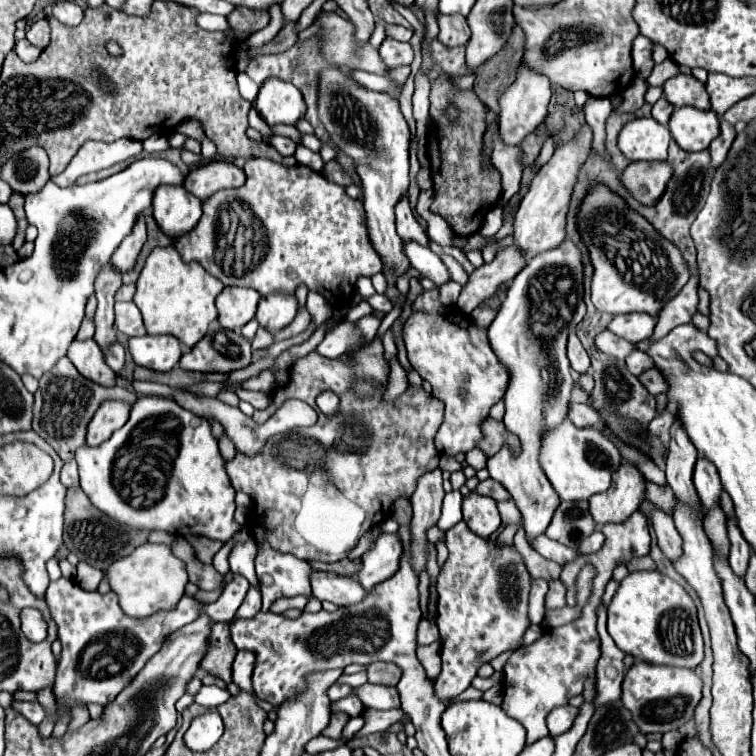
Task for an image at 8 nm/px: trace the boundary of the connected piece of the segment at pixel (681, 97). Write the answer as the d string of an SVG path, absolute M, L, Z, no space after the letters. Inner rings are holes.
M677 74L669 78L663 84L663 94L675 108L695 106L699 110L709 110L709 94L705 90L705 84L693 76Z

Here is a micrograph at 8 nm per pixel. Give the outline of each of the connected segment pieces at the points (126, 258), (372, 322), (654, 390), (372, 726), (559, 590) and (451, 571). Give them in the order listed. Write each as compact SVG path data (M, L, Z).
M141 214L141 218L137 218L135 226L133 226L133 234L129 234L129 238L125 238L121 242L121 246L113 252L113 266L119 270L119 272L127 272L133 268L139 252L141 252L141 246L145 242L145 218Z
M365 316L365 318L361 318L361 320L357 322L357 326L361 328L361 332L363 332L363 336L365 336L365 344L375 338L375 334L377 334L377 330L379 330L379 324L381 324L381 320L379 320L377 316Z
M651 368L651 370L645 370L641 376L641 384L655 396L655 394L661 394L665 390L669 390L669 384L667 384L667 378L659 374L657 368Z
M401 708L387 711L367 709L363 716L365 718L365 724L363 728L356 733L356 738L367 736L371 732L386 731L392 724L400 721L401 717L404 716L404 712Z
M551 580L549 582L549 592L545 596L545 608L547 610L555 610L555 608L563 608L565 606L565 584L561 580Z
M461 520L451 530L447 530L447 548L449 558L443 564L437 576L437 628L441 634L441 674L435 682L435 694L441 702L459 696L463 690L471 686L471 680L477 676L477 670L483 662L491 662L497 654L505 650L517 650L523 644L523 634L529 628L527 604L531 590L531 574L525 568L521 554L507 544L499 544L497 538L481 538L467 528Z

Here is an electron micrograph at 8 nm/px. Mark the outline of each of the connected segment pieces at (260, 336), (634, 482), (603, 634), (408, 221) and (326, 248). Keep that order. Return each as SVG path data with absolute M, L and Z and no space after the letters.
M259 326L259 330L257 330L255 338L251 340L251 344L253 344L253 350L269 348L269 346L273 344L273 334L271 334L269 330L265 330L265 328L261 328L261 326Z
M621 462L621 466L613 472L611 488L589 498L591 516L595 518L595 522L597 522L599 528L603 524L607 524L607 522L625 522L641 506L643 500L645 500L645 478L643 478L643 474L637 470L635 464Z
M601 602L597 606L597 632L601 638L601 658L597 662L597 698L595 706L609 704L621 698L621 682L625 676L623 666L623 652L615 646L613 638L607 634L607 616L605 616L605 604Z
M407 196L401 198L401 202L395 208L397 214L397 234L401 236L403 242L417 242L423 246L429 246L429 238L425 228L415 220L411 208L409 208L409 200Z
M249 158L243 166L243 172L247 176L245 184L241 188L221 190L221 192L213 194L207 202L203 202L203 216L197 222L197 226L175 242L175 248L181 254L183 262L199 262L209 274L219 278L225 286L247 286L247 288L257 290L261 296L267 296L267 294L273 294L273 292L293 294L299 284L307 284L309 290L319 292L333 308L345 308L345 306L351 304L351 296L355 292L357 278L361 278L361 276L371 278L373 274L383 272L383 262L381 262L381 258L377 256L377 252L373 250L373 246L369 244L369 238L367 238L363 206L361 206L359 200L351 200L343 186L339 186L335 182L329 182L323 174L319 174L319 172L307 168L307 166L299 166L299 164L297 166L281 166L281 164L277 164L273 160L267 160L267 158Z

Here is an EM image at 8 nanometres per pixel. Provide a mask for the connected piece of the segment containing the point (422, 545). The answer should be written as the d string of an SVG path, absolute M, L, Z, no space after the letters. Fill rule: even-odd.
M431 470L417 480L417 486L411 504L413 504L413 518L411 518L411 534L413 534L413 550L409 550L409 558L413 558L413 566L417 576L427 568L427 530L437 524L441 516L441 502L443 502L443 486L441 486L441 470Z

